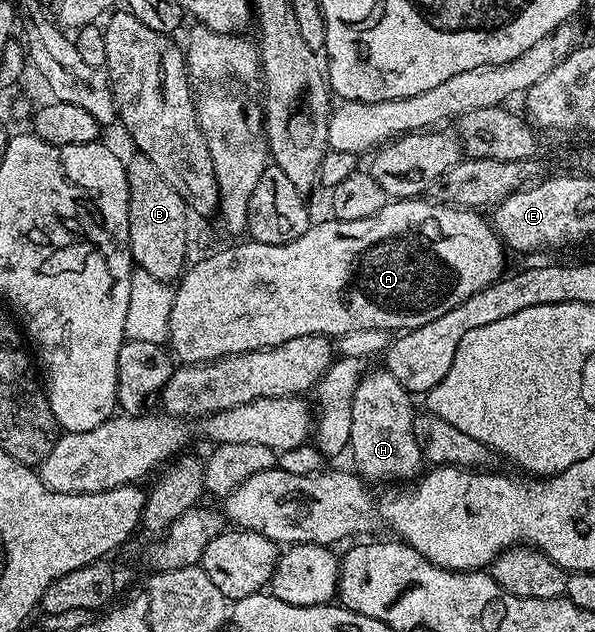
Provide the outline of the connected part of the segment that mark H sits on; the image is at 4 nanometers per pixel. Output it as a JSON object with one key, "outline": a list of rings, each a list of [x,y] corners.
{"outline":[[[385,367],[367,371],[359,380],[351,400],[348,452],[354,455],[353,467],[363,480],[410,482],[423,471],[422,447],[416,442],[414,433],[416,409],[410,400],[413,400],[411,393]]]}

